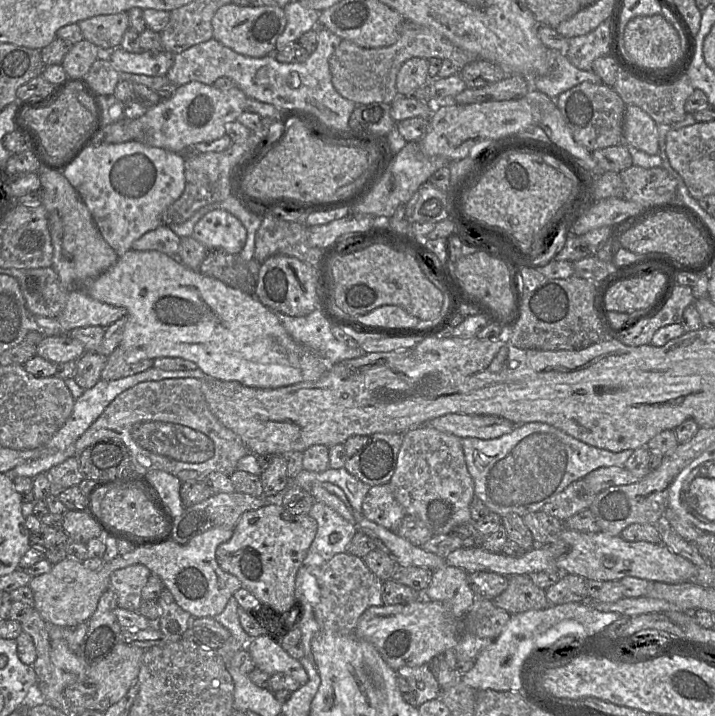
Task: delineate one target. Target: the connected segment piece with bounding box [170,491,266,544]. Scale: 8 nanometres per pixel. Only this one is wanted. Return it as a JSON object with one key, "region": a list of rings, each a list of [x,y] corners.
{"region":[[[234,491],[208,497],[175,517],[171,538],[185,544],[190,539],[212,527],[234,528],[241,515],[266,505],[266,496],[254,497]]]}

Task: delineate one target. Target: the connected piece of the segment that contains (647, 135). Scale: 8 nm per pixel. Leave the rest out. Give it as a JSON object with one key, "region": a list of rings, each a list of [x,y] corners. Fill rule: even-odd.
{"region":[[[636,105],[625,107],[623,141],[649,155],[659,153],[657,124]]]}

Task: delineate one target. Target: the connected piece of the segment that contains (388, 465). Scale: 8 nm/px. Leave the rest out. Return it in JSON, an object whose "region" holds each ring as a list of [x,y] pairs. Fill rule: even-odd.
{"region":[[[400,433],[350,436],[344,442],[344,468],[369,486],[386,484],[396,468],[402,442]]]}

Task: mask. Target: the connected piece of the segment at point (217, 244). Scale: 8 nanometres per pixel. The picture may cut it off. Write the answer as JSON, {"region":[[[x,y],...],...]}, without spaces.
{"region":[[[217,208],[201,217],[192,236],[208,250],[223,249],[240,254],[246,243],[247,230],[233,214]]]}

